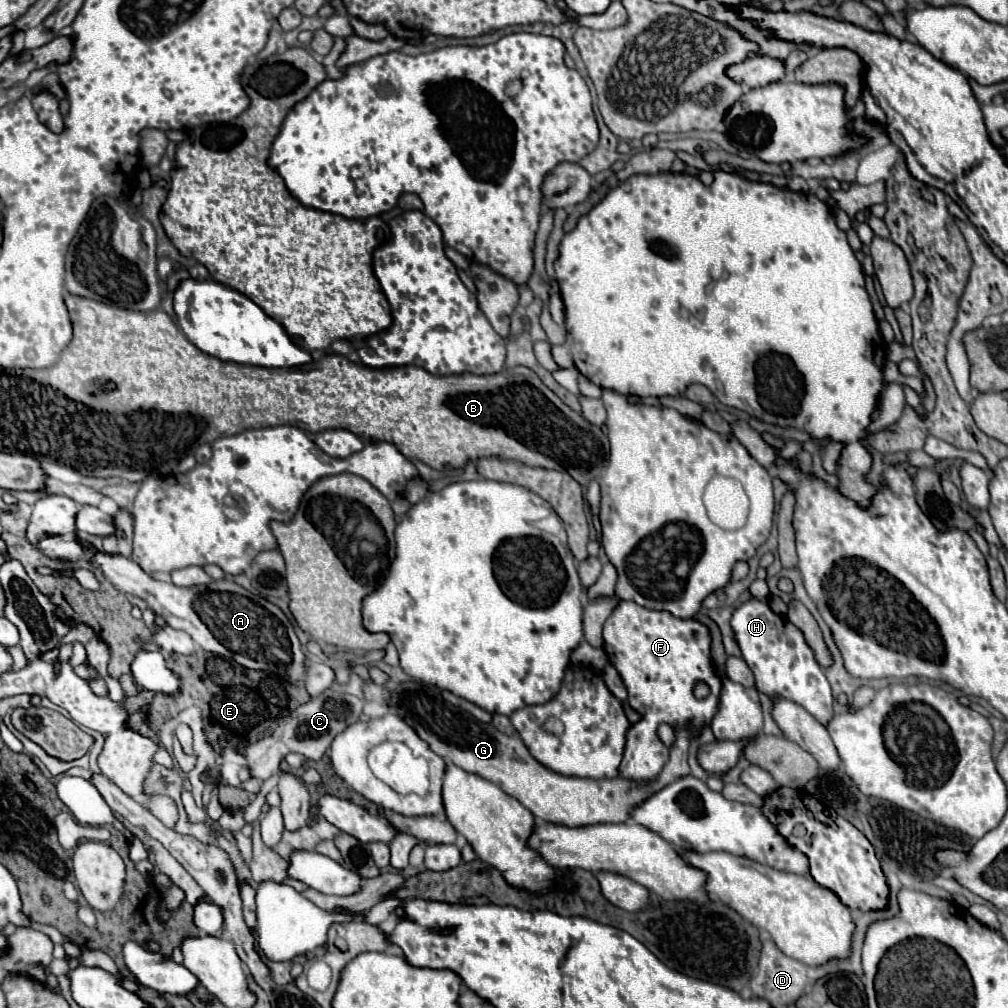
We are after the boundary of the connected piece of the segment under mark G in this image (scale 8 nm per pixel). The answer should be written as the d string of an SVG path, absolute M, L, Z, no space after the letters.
M410 681L396 685L392 689L392 707L394 711L406 719L408 725L416 729L416 733L430 745L430 749L454 765L462 767L468 773L476 773L502 791L518 799L526 809L532 811L536 819L566 825L566 827L586 827L598 823L624 823L632 809L640 805L644 799L674 783L676 779L690 775L688 767L688 745L690 737L686 729L676 731L676 743L670 749L670 759L656 781L648 785L638 785L630 779L614 777L614 779L580 779L580 777L564 777L554 773L552 769L538 763L518 735L506 735L498 731L490 723L478 723L466 711L442 701L442 695L436 687L424 685L420 681Z

